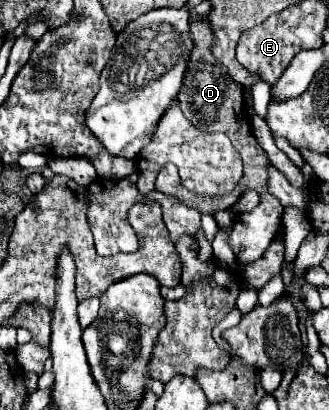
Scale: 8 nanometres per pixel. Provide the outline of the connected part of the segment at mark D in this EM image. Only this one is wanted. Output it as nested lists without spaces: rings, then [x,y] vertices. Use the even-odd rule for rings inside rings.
[[[207,20],[201,22],[191,22],[191,32],[193,32],[193,40],[195,40],[195,50],[193,56],[189,58],[189,76],[185,76],[185,88],[181,90],[181,100],[179,106],[185,114],[187,120],[203,120],[205,124],[211,124],[211,132],[223,132],[229,136],[229,140],[233,142],[235,150],[241,154],[243,158],[243,166],[245,166],[245,174],[241,178],[241,182],[237,184],[237,188],[223,196],[223,198],[207,198],[207,196],[195,196],[191,192],[183,190],[183,202],[187,206],[193,206],[197,210],[201,210],[203,214],[217,214],[221,210],[229,210],[237,204],[237,200],[241,198],[241,194],[249,188],[257,190],[259,194],[267,192],[267,180],[269,180],[269,158],[267,152],[261,148],[259,140],[253,134],[253,128],[249,124],[249,118],[243,112],[235,110],[235,102],[239,98],[243,98],[243,86],[237,84],[227,72],[225,66],[213,56],[211,46],[213,46],[213,32]]]

